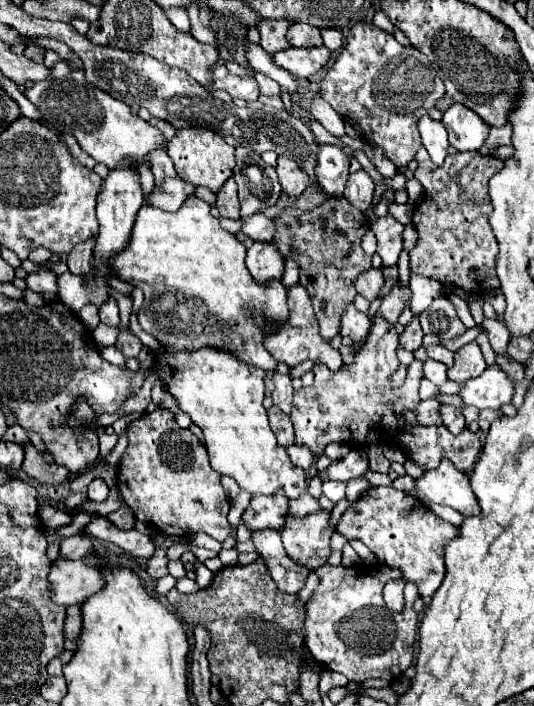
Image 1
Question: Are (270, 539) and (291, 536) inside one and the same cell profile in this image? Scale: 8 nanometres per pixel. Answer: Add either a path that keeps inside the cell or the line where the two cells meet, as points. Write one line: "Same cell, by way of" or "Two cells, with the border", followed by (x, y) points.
Two cells, with the border (279, 531), (286, 554), (292, 560), (294, 560), (295, 563), (301, 564), (303, 567), (312, 570)

